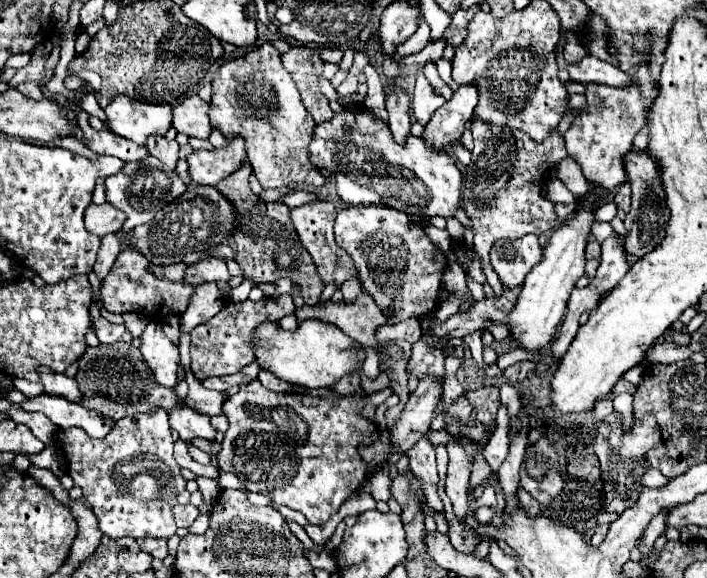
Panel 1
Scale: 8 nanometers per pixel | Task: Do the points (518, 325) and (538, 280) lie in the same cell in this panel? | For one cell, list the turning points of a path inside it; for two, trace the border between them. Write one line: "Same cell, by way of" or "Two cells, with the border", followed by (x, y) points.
Same cell, by way of (529, 311)

